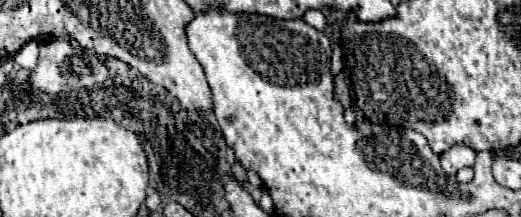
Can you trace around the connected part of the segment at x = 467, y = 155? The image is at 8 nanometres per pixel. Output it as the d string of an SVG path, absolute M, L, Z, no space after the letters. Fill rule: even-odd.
M453 145L453 149L441 153L441 167L449 175L455 175L463 167L471 167L473 161L475 161L475 151L465 145Z

